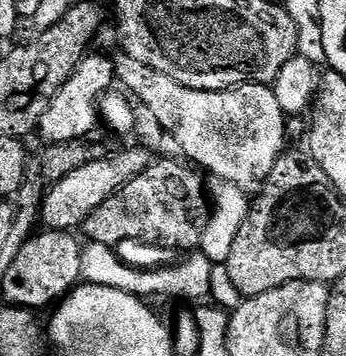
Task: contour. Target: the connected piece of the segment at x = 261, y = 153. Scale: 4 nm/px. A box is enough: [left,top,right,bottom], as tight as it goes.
[114,54,286,196]

